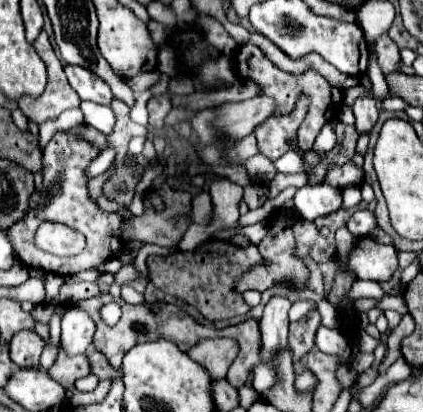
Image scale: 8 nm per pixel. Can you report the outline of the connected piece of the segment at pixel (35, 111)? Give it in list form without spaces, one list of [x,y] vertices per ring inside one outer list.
[[[41,29],[39,37],[33,41],[33,47],[37,49],[37,55],[47,65],[49,81],[47,81],[47,87],[45,87],[45,91],[39,99],[21,99],[19,109],[23,111],[23,115],[29,121],[41,125],[49,119],[59,117],[69,107],[79,107],[81,101],[77,99],[77,93],[69,87],[69,83],[65,79],[65,73],[63,73],[63,65],[57,59],[45,29]]]

